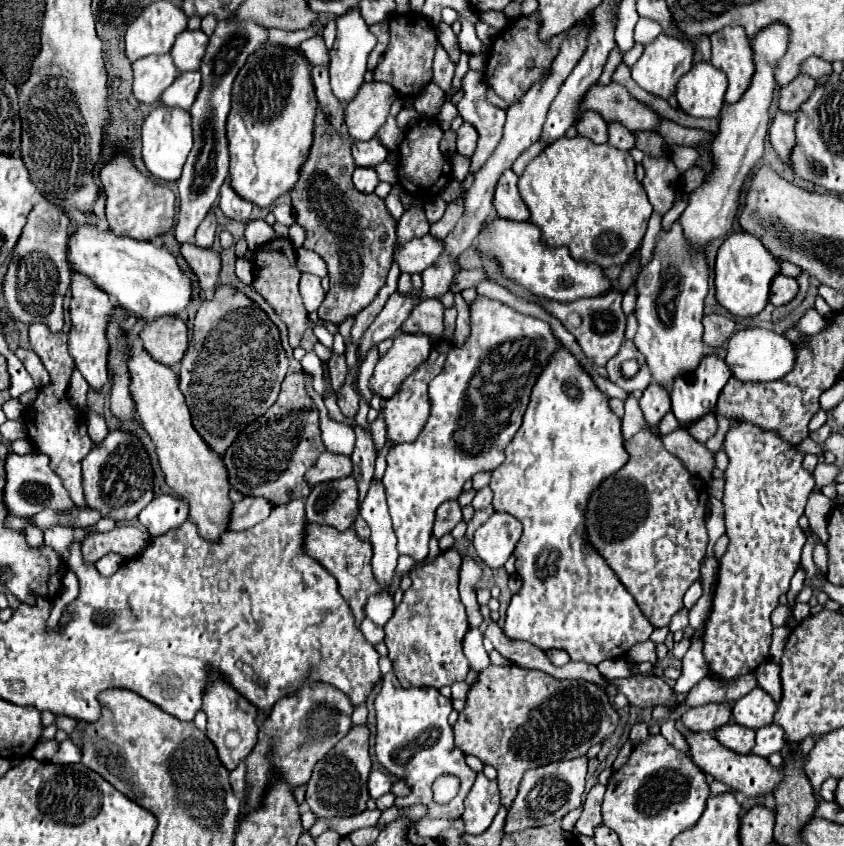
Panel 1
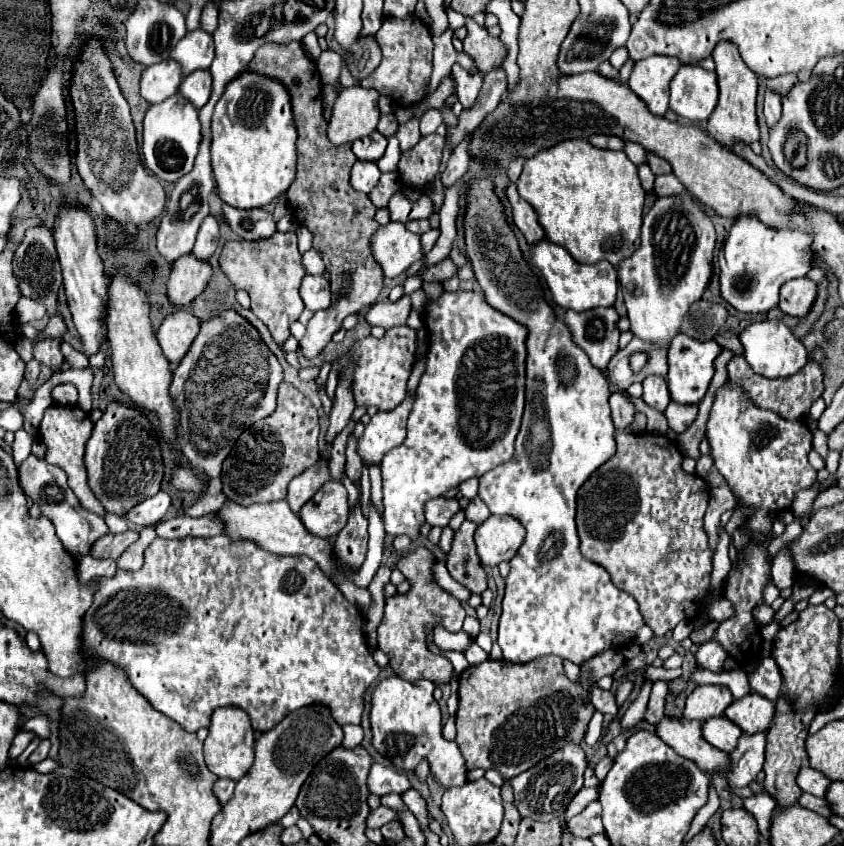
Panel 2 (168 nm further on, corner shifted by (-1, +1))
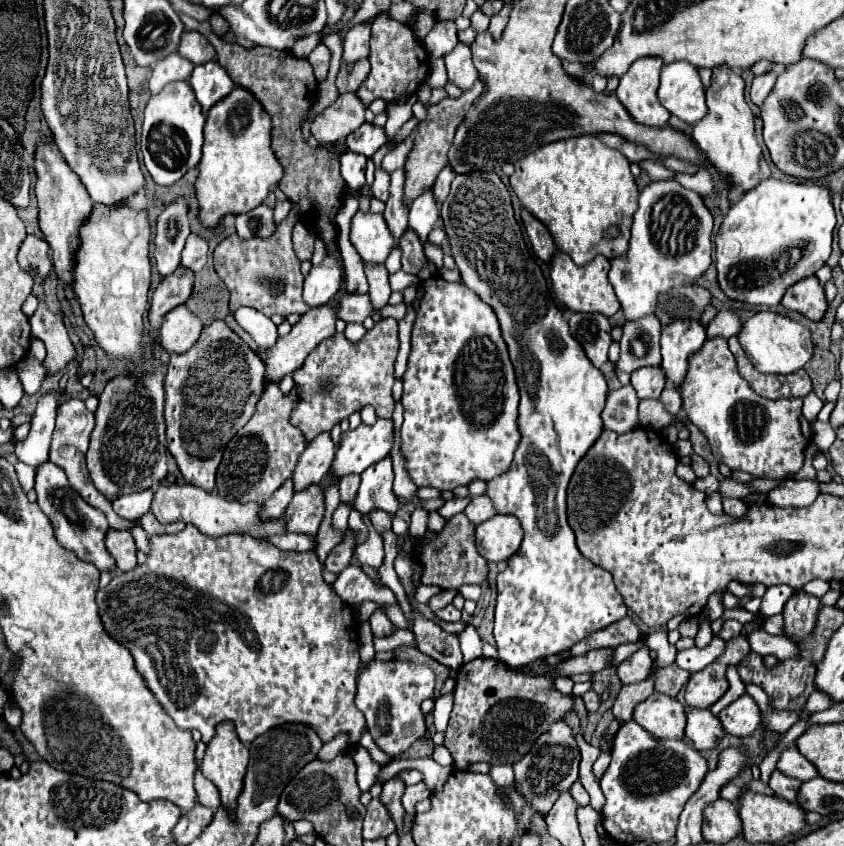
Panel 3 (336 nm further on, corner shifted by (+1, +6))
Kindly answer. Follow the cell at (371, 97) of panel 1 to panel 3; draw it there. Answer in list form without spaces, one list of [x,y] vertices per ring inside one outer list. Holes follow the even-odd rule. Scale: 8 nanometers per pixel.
[[[355,92],[341,94],[335,104],[325,108],[325,112],[315,118],[311,132],[319,140],[319,144],[331,144],[347,138],[365,122],[365,110],[367,108]]]

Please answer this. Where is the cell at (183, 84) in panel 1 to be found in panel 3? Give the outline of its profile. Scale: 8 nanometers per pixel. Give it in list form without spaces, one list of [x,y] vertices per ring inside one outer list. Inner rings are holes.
[[[207,62],[201,66],[195,66],[189,84],[197,96],[197,102],[201,104],[201,108],[207,112],[215,102],[219,102],[221,98],[225,98],[231,88],[233,88],[233,80],[229,78],[229,74],[217,64],[217,62]]]

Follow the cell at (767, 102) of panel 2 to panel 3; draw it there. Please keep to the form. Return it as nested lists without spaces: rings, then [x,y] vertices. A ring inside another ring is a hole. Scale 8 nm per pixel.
[[[777,72],[757,76],[757,78],[753,80],[753,86],[751,86],[751,102],[757,104],[757,106],[763,106],[763,100],[765,100],[765,98],[769,96],[769,92],[773,90],[775,80],[777,80]]]

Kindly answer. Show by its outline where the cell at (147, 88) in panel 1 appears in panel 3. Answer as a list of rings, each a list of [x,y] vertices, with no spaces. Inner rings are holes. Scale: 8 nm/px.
[[[177,52],[169,54],[153,68],[153,74],[149,78],[151,94],[161,92],[163,86],[167,86],[169,82],[188,82],[191,70],[193,70],[193,64],[189,60],[185,60]]]

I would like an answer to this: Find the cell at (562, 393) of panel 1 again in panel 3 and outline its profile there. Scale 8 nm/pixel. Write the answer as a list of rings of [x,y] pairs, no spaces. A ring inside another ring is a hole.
[[[495,172],[457,174],[451,184],[451,192],[441,206],[441,216],[463,284],[471,288],[483,302],[487,302],[499,318],[521,392],[517,420],[521,442],[515,450],[515,460],[507,472],[487,482],[485,494],[491,498],[499,514],[511,514],[519,518],[525,530],[519,552],[509,558],[509,568],[497,576],[493,630],[499,658],[509,666],[525,666],[537,658],[567,652],[579,640],[627,616],[627,606],[613,584],[613,576],[579,552],[575,534],[567,524],[567,486],[577,464],[603,432],[601,412],[607,398],[607,382],[601,370],[587,362],[579,342],[571,338],[569,324],[555,306],[541,268],[529,254],[521,228],[513,216],[509,192],[501,178]]]

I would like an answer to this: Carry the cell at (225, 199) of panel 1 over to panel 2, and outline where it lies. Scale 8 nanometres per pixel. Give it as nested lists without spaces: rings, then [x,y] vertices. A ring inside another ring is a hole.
[[[223,205],[223,211],[229,227],[245,241],[269,239],[275,233],[275,221],[269,211],[263,211],[263,209],[243,211],[231,205]]]

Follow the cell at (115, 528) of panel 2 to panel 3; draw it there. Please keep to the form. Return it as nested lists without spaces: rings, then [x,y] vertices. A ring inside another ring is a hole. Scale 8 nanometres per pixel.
[[[135,520],[135,524],[129,524],[129,531],[132,533],[136,546],[145,554],[149,554],[149,539],[141,524]]]

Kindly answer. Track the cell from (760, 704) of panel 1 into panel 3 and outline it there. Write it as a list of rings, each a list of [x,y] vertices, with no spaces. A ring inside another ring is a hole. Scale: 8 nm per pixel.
[[[743,694],[719,712],[719,720],[729,734],[745,738],[761,726],[761,710],[749,694]]]

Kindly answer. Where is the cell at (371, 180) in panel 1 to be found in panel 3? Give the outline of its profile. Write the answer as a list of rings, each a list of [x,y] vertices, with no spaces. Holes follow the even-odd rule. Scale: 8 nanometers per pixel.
[[[351,150],[343,152],[341,156],[341,178],[345,184],[355,192],[363,188],[365,184],[365,168],[367,168],[367,156],[355,154]]]

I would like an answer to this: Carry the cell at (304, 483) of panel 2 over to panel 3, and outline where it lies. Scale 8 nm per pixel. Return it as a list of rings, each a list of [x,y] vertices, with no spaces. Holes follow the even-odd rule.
[[[287,480],[287,482],[265,502],[267,514],[271,514],[273,518],[275,518],[275,516],[283,516],[285,510],[287,510],[287,506],[289,506],[289,502],[291,502],[291,498],[293,498],[293,494],[295,494],[293,480]]]

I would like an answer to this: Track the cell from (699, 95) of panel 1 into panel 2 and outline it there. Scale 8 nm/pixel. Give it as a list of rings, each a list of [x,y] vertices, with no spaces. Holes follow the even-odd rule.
[[[681,65],[671,79],[669,107],[683,119],[705,123],[717,105],[717,75],[699,65]]]

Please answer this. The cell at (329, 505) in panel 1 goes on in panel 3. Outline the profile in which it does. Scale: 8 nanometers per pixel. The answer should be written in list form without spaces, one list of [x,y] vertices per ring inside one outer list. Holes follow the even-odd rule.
[[[313,484],[301,492],[295,494],[291,500],[291,506],[285,510],[287,526],[291,526],[291,532],[311,534],[315,536],[319,532],[319,526],[325,518],[325,490],[321,484]]]

